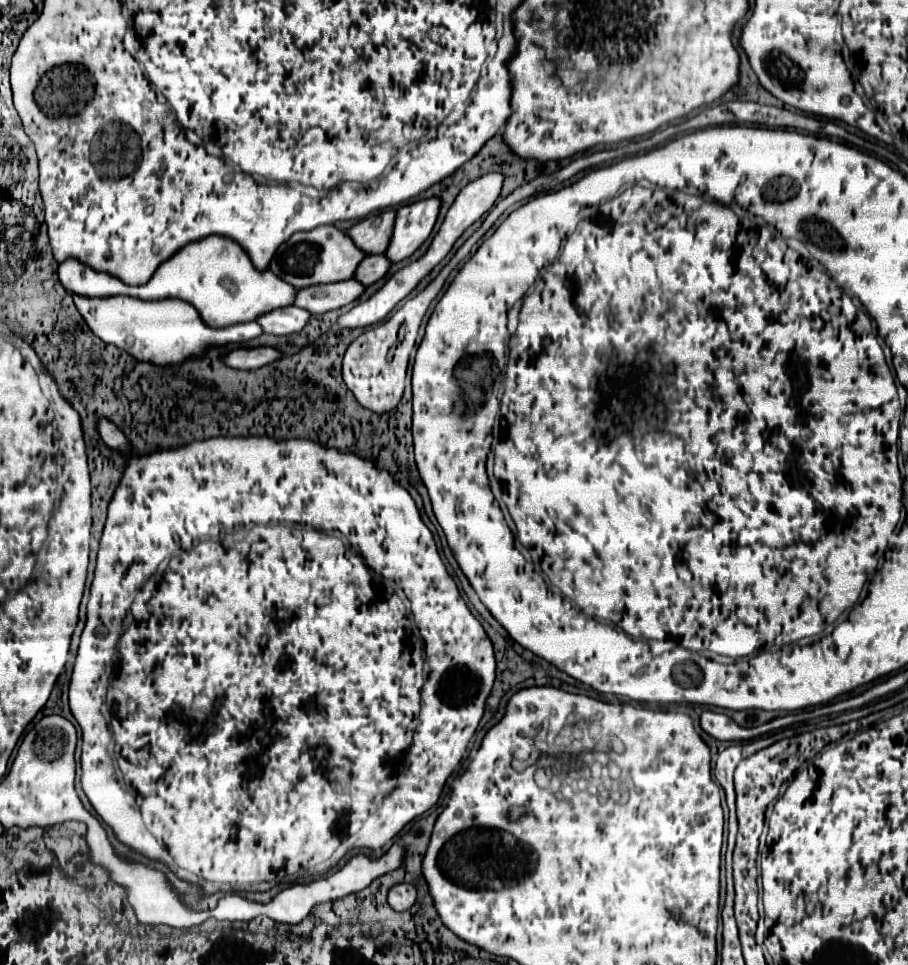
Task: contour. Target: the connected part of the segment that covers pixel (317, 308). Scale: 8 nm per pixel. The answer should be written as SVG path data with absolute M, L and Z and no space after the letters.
M343 280L335 284L319 284L315 288L301 288L295 296L295 306L311 314L325 314L329 310L351 304L363 294L363 286L357 280Z

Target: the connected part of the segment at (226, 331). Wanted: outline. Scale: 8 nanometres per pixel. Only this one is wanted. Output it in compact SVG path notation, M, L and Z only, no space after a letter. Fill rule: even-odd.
M73 296L79 314L85 318L87 326L97 334L103 342L115 344L117 348L129 352L137 360L153 362L153 364L181 364L187 356L199 356L211 344L229 344L243 342L263 334L261 326L255 322L233 324L227 328L211 328L207 326L197 308L175 298L167 300L135 300L129 296L107 296L107 298L91 298Z

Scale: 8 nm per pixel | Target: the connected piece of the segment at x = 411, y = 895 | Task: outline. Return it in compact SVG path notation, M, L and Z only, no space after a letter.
M401 882L401 884L395 884L395 886L389 890L389 898L387 898L387 900L389 900L389 906L391 906L393 910L401 912L401 910L411 908L411 906L415 904L415 898L417 898L415 888L413 888L411 884Z

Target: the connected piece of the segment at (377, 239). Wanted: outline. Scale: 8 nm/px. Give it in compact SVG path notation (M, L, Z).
M385 210L381 214L367 216L359 224L347 230L347 236L361 248L365 254L383 254L391 232L393 232L393 220L395 220L395 210Z

